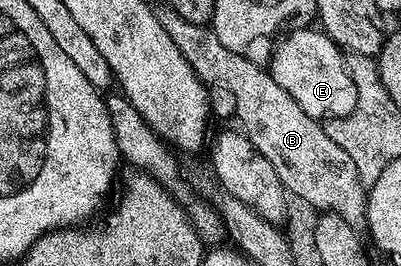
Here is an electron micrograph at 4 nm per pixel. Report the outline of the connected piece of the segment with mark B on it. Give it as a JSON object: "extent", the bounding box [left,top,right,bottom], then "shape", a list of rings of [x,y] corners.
{"extent":[163,18,368,224],"shape":[[[169,18],[163,20],[169,38],[177,42],[177,50],[185,54],[185,62],[193,66],[195,73],[204,84],[225,86],[233,90],[237,97],[238,127],[243,135],[269,158],[277,178],[281,178],[283,187],[298,193],[311,202],[318,210],[330,210],[340,213],[350,224],[364,223],[367,214],[368,189],[364,187],[357,174],[357,166],[341,146],[325,134],[323,124],[309,118],[281,86],[271,77],[270,71],[262,64],[249,62],[241,54],[233,54],[229,46],[221,46],[221,38],[207,24],[194,24],[191,20]]]}

